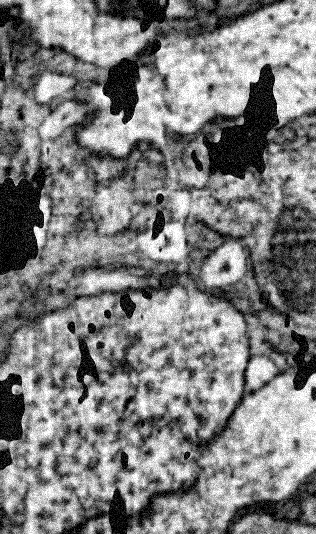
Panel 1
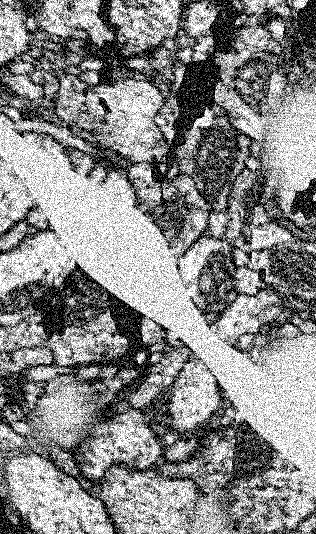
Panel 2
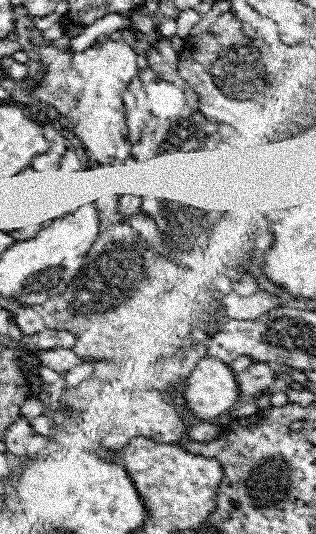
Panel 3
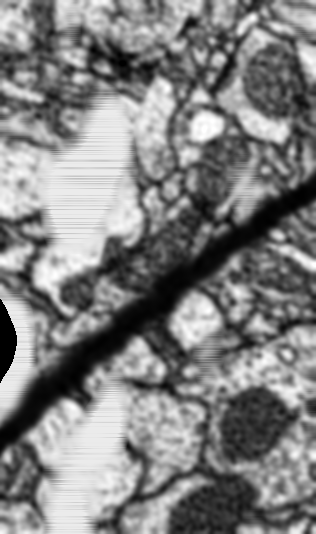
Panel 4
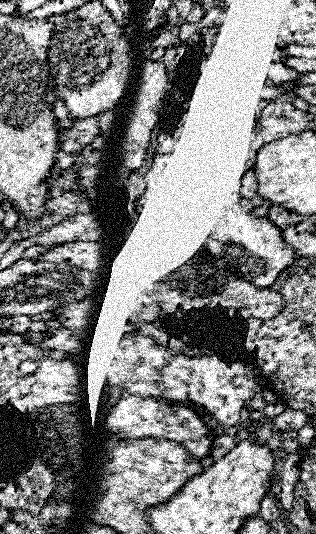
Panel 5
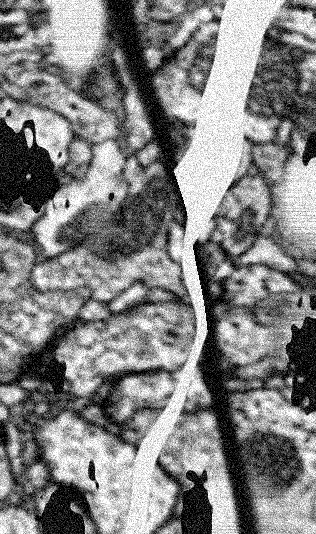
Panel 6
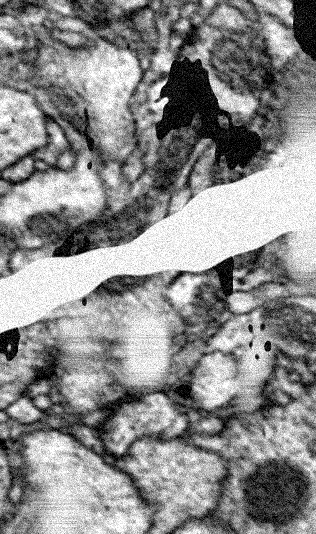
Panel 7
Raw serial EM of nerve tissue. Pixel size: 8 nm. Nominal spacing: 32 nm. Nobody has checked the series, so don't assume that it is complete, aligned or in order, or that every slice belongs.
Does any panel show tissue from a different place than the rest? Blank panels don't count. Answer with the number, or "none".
1

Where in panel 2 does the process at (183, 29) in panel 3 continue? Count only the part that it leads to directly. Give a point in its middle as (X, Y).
(204, 45)

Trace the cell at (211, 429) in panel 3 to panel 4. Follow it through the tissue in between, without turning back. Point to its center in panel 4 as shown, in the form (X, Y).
(192, 371)

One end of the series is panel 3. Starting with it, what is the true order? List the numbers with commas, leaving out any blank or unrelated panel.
3, 2, 7, 4, 5, 6

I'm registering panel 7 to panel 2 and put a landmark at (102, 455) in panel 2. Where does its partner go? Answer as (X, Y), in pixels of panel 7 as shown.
(127, 432)

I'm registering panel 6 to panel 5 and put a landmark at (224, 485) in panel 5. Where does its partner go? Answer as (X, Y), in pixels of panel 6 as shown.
(92, 454)

